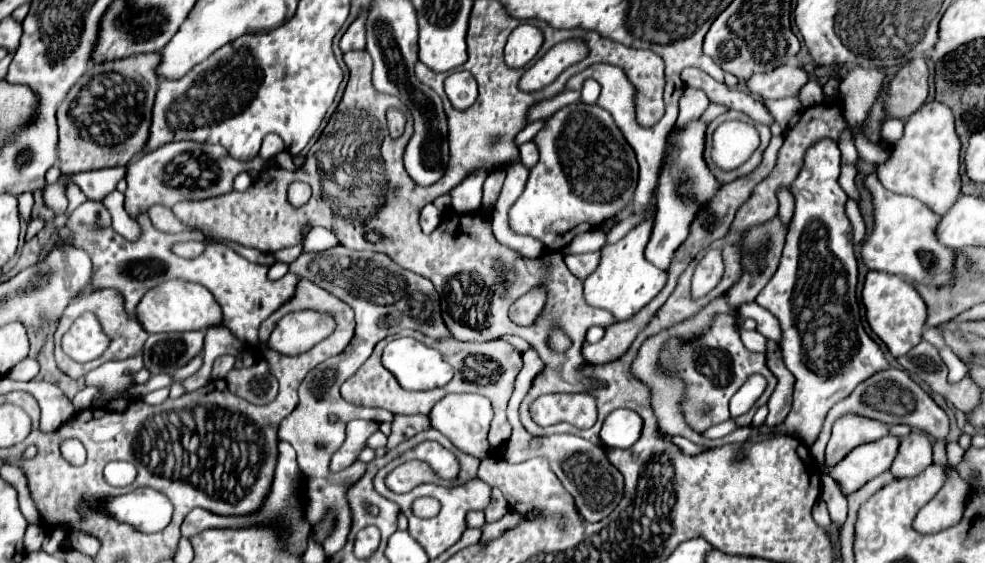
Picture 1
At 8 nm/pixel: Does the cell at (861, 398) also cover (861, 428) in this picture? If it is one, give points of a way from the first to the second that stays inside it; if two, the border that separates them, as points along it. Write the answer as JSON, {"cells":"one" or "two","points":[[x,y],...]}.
{"cells":"two","points":[[820,465],[824,460],[825,448],[830,440],[832,427],[838,419],[846,415],[855,415],[878,420],[889,425]]}

